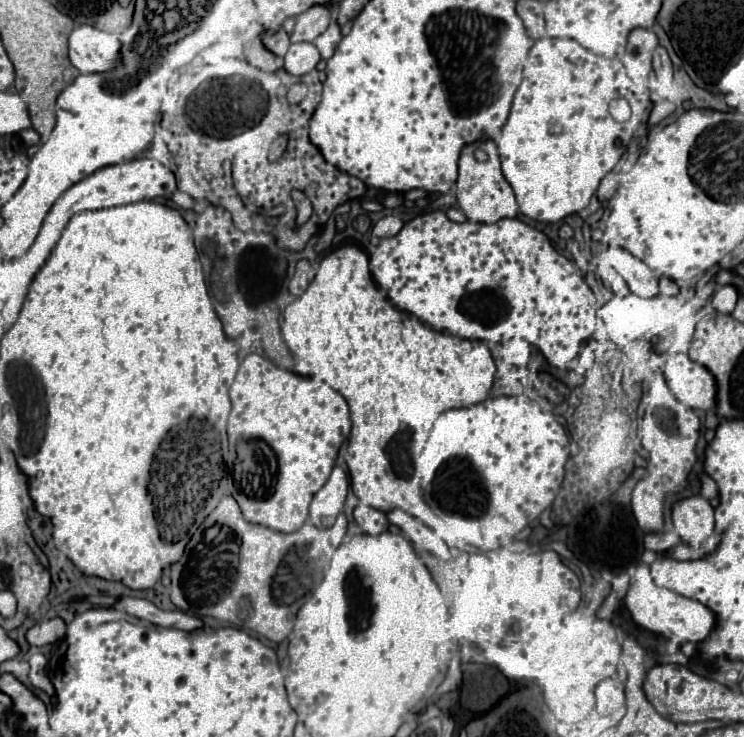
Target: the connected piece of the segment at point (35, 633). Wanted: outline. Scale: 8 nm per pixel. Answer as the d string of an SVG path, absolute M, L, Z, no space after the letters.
M53 618L53 620L43 620L37 622L33 628L27 630L25 638L31 646L45 646L45 644L53 644L57 640L61 640L65 636L65 624L61 618Z

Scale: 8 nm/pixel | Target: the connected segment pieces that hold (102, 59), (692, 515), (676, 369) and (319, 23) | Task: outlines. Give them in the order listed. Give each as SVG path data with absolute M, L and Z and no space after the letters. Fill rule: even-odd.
M81 24L69 36L69 60L81 74L111 72L121 64L121 38Z
M691 496L673 504L673 526L683 540L701 540L709 534L711 524L715 524L713 506L703 496ZM705 526L709 530L701 530Z
M677 354L677 358L669 358L665 378L673 396L685 406L699 410L715 406L715 378L705 366Z
M311 6L303 14L289 18L283 26L291 42L313 42L319 34L327 30L331 22L331 10L325 6Z

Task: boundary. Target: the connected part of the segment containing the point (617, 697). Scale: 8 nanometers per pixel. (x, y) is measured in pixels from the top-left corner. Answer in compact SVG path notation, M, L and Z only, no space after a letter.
M617 678L603 680L599 686L595 686L595 698L597 698L597 704L595 704L597 712L603 716L609 716L625 704L623 684Z

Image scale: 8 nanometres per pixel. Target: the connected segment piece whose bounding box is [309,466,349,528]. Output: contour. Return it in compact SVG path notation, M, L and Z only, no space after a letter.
M335 466L327 484L313 496L309 520L317 528L329 528L335 524L335 518L341 512L343 502L347 498L347 490L349 490L349 480L345 488L345 478L347 474L339 466Z

